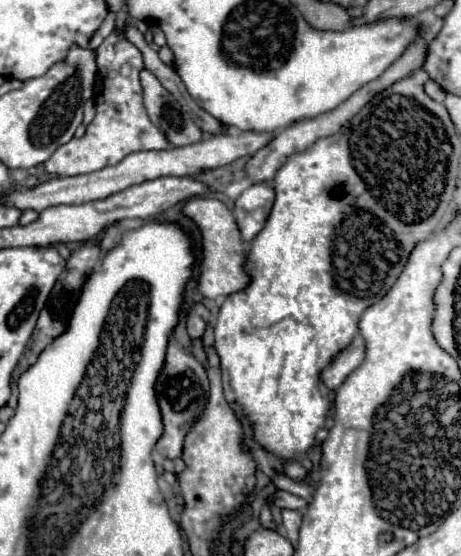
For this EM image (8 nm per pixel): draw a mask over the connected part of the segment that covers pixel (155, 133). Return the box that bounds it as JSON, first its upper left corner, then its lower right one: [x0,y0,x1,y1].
[45,33,171,175]

